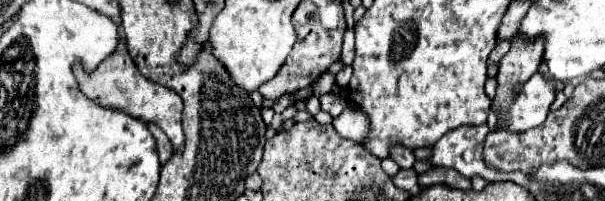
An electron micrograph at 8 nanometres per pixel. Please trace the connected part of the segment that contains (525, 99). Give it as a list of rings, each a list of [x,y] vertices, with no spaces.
[[[534,74],[516,96],[512,108],[506,116],[506,130],[526,132],[540,126],[556,98],[556,86],[552,80],[546,80],[542,74]]]

